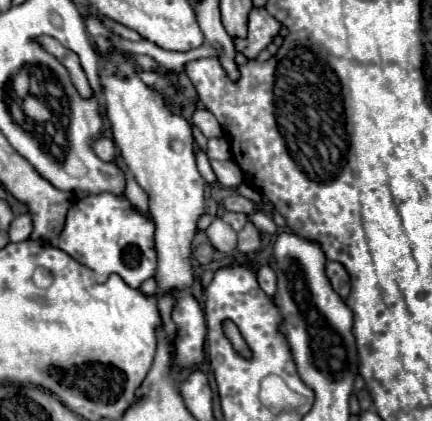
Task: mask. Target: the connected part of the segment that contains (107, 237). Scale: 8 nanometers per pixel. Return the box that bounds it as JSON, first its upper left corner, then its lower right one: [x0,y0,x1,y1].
[56,193,156,289]

